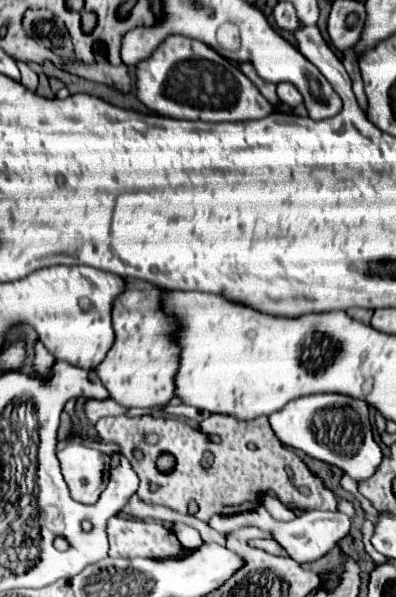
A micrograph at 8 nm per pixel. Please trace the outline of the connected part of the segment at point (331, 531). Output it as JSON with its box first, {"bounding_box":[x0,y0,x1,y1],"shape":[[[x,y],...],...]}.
{"bounding_box":[209,505,351,563],"shape":[[[259,505],[253,511],[243,511],[243,513],[235,513],[235,515],[213,515],[211,521],[209,521],[209,525],[213,529],[217,529],[219,533],[223,533],[223,535],[227,535],[231,531],[237,531],[241,527],[249,527],[249,525],[259,527],[259,529],[271,533],[273,539],[281,547],[287,549],[287,553],[291,555],[291,559],[295,559],[297,563],[309,563],[309,561],[321,559],[329,549],[333,549],[337,545],[337,541],[343,539],[349,533],[351,521],[349,521],[347,515],[343,515],[339,511],[335,511],[335,513],[331,513],[331,511],[305,511],[305,513],[297,515],[293,521],[283,523],[283,521],[273,519],[271,513],[263,505]]]}

